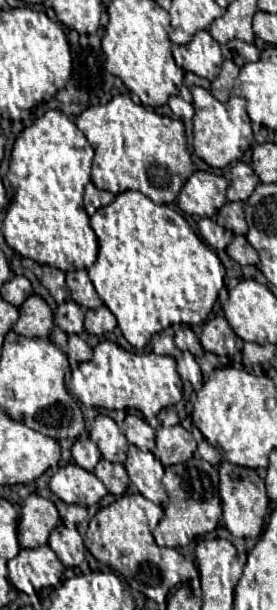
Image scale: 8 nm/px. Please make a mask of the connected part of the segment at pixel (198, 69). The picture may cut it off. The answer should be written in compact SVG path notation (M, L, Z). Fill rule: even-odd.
M203 29L193 35L187 45L172 45L172 55L176 64L185 71L213 81L223 63L219 43Z

